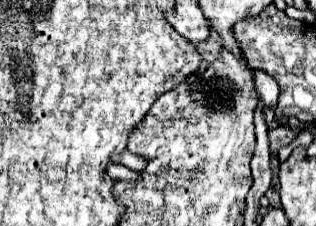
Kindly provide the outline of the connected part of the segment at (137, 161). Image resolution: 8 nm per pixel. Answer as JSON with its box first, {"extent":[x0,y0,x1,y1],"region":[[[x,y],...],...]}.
{"extent":[111,151,147,172],"region":[[[125,151],[121,154],[112,154],[111,162],[116,164],[122,164],[132,170],[141,172],[146,167],[147,161],[136,154],[132,154],[129,151]]]}

